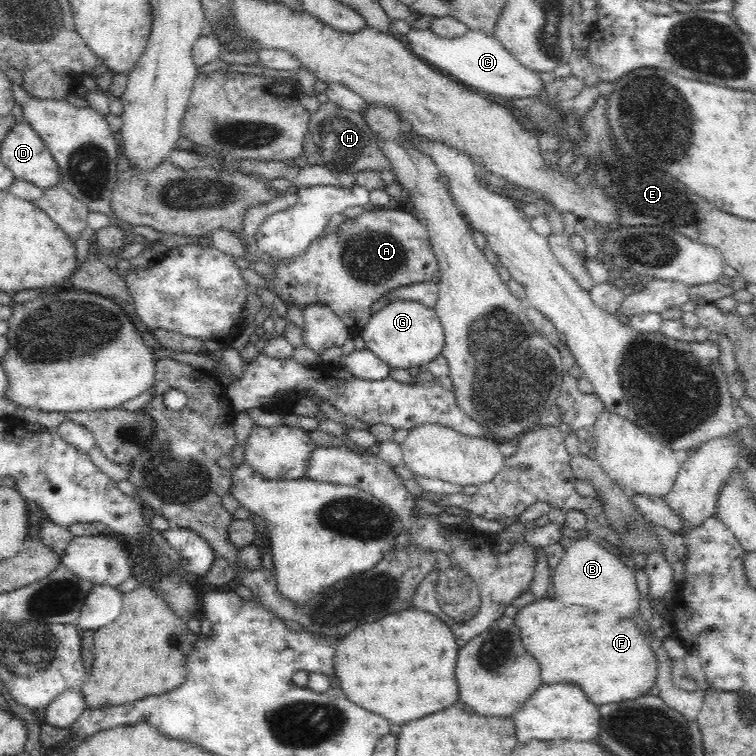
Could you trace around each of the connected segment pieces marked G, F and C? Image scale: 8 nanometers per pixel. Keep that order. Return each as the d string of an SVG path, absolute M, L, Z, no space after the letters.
M392 300L370 317L358 335L364 339L366 349L392 368L426 364L440 355L444 346L444 331L436 311L414 300Z
M550 598L535 599L532 604L520 608L514 616L513 622L519 629L522 645L532 655L542 668L542 682L544 684L556 684L556 682L572 682L584 690L588 700L596 705L618 702L622 698L635 699L646 695L646 692L654 686L657 678L658 663L654 657L654 651L649 646L647 636L640 624L632 620L622 620L612 612L598 614L588 608L570 606L566 608L558 600Z
M413 26L405 35L405 46L414 55L428 64L436 66L438 70L448 74L458 83L490 97L538 96L542 86L545 85L538 77L537 71L526 68L521 62L518 62L494 35L472 28L458 38L446 38L434 34L430 29L418 29Z

